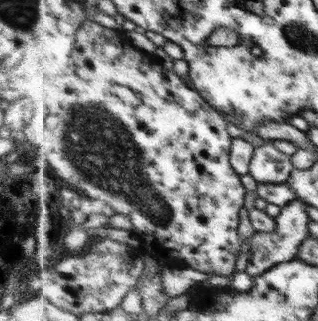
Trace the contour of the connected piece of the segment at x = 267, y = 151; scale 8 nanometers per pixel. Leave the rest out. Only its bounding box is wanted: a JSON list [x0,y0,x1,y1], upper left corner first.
[250,141,293,184]

